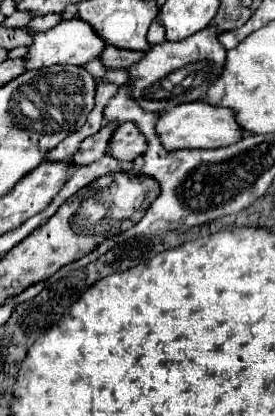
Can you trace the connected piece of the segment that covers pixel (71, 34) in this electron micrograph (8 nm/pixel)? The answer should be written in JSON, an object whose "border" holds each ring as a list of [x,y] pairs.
{"border":[[[71,19],[71,21],[61,21],[59,25],[55,25],[53,29],[45,31],[45,33],[37,33],[33,37],[33,43],[29,45],[29,51],[23,57],[23,61],[25,61],[27,71],[45,69],[51,65],[85,65],[87,61],[97,59],[101,55],[103,47],[105,47],[105,43],[93,31],[93,27],[89,27],[81,19]]]}

